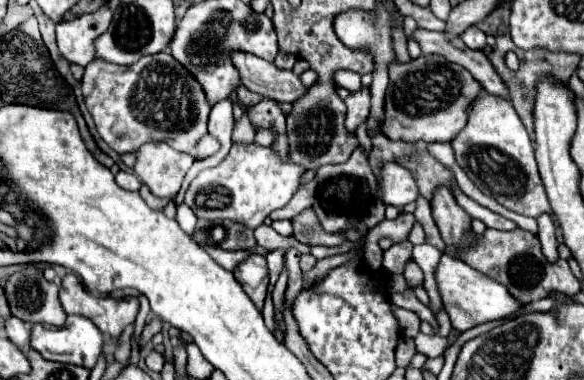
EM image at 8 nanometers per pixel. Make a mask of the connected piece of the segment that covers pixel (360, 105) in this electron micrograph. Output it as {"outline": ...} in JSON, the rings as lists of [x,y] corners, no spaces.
{"outline":[[[362,88],[360,92],[354,92],[348,100],[348,114],[346,114],[346,130],[354,136],[356,128],[366,120],[370,110],[370,92],[368,88]]]}

